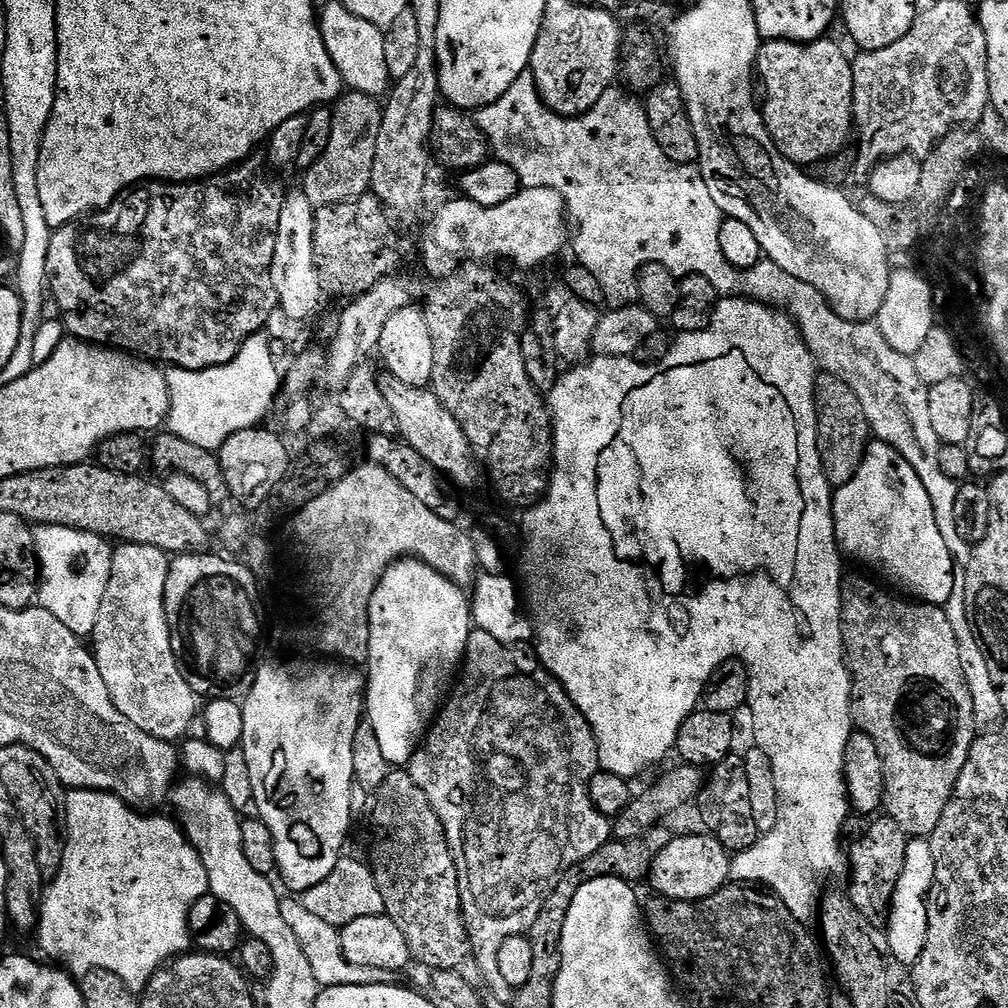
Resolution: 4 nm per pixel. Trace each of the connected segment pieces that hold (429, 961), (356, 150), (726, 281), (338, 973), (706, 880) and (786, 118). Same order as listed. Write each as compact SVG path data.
M392 770L389 771L386 782L382 782L382 786L376 789L371 810L372 828L376 831L376 837L372 840L370 867L378 882L378 890L382 890L385 913L392 919L394 926L398 926L402 934L406 934L406 946L410 946L413 961L417 965L425 964L428 970L452 968L462 974L462 978L466 978L470 986L483 989L485 982L482 970L478 970L462 914L458 866L448 845L446 830L438 814L430 806L430 798L426 798L422 786L414 782L407 770Z
M345 91L335 101L330 146L326 146L326 154L318 158L316 165L303 173L302 191L313 208L355 202L371 189L374 149L378 147L378 126L382 126L383 113L381 101L377 97L361 92Z
M531 71L523 72L518 78L514 78L514 82L510 86L510 90L506 90L506 94L502 94L502 98L498 98L498 102L494 102L490 106L479 109L475 113L474 119L477 127L480 128L482 134L488 140L491 151L494 153L495 159L502 163L509 164L518 176L522 178L524 188L549 188L554 190L564 200L564 211L566 219L571 228L570 236L570 252L574 257L575 263L582 265L586 270L590 270L590 274L594 274L594 278L598 278L598 286L602 288L604 295L604 304L609 309L613 308L626 308L629 307L636 300L636 274L642 266L647 264L661 264L666 266L666 270L670 270L678 278L681 276L701 276L706 278L706 282L710 282L710 286L714 286L714 290L721 297L724 298L743 298L745 300L753 300L759 304L766 304L775 306L788 313L793 320L796 321L796 326L800 330L800 336L806 342L806 346L812 351L812 356L816 360L817 365L827 375L837 376L842 382L846 382L846 386L850 386L850 390L854 390L854 394L858 394L858 402L862 402L862 410L868 419L868 427L871 435L875 439L886 442L890 446L894 446L894 450L898 450L898 454L902 454L902 458L906 458L906 462L910 462L910 466L914 466L914 472L918 474L918 478L922 478L922 486L926 486L926 494L930 494L930 502L934 506L934 518L938 522L938 530L942 530L942 538L946 538L946 550L950 550L950 554L954 557L956 565L952 573L954 574L954 594L950 594L946 609L950 622L953 623L954 633L957 634L958 646L961 648L962 670L965 671L966 682L969 684L970 694L973 695L972 707L970 709L971 715L976 715L975 723L980 726L992 726L997 723L1005 715L1006 709L1002 706L1002 702L998 698L998 690L994 686L994 678L990 678L990 669L986 667L986 658L980 649L980 641L977 634L972 630L972 623L968 621L968 611L964 603L966 602L966 574L970 566L970 558L972 557L973 545L963 540L961 534L958 534L957 523L954 520L954 506L958 498L959 487L957 481L946 478L946 474L942 474L942 469L938 466L938 450L941 443L938 434L934 434L934 426L930 422L930 402L928 401L929 385L922 382L922 378L918 378L918 370L916 369L916 361L913 357L906 354L898 354L898 350L894 350L894 346L890 346L890 342L886 342L886 338L882 338L880 333L880 326L875 322L857 322L854 320L844 320L828 305L828 299L824 297L818 290L814 290L814 286L810 286L810 282L802 282L802 278L794 278L794 274L786 274L786 270L782 270L782 266L778 266L772 260L764 258L759 264L750 269L738 269L726 260L722 254L722 247L719 241L719 230L723 226L726 219L724 213L718 210L718 205L714 203L714 198L710 198L710 189L706 187L706 182L702 178L699 167L691 164L675 164L670 162L670 158L666 158L666 154L662 154L662 150L658 146L658 142L652 137L650 130L650 122L648 121L648 114L643 103L640 104L635 95L629 94L627 91L619 92L619 87L613 86L608 89L606 94L602 94L602 98L598 98L598 102L594 102L594 106L589 112L584 112L580 116L560 116L557 112L552 112L542 102L540 91L536 89L536 83L532 77Z
M281 899L280 909L286 926L294 930L294 938L298 938L298 946L302 946L306 959L310 962L310 970L314 970L314 978L321 989L334 986L374 986L375 984L400 984L401 973L390 970L378 970L374 966L354 966L354 962L346 962L346 954L342 954L342 938L340 929L330 926L323 918L318 918L311 910L306 910L303 899Z
M676 834L673 835L670 846L666 846L666 850L662 850L658 858L654 858L654 866L648 872L647 879L652 880L651 891L655 895L675 900L701 900L729 883L731 871L730 853L722 846L722 842L707 834Z
M832 38L811 40L808 44L795 44L792 40L764 40L756 55L755 75L764 83L762 111L764 124L777 150L792 164L809 166L829 159L845 147L848 135L854 132L852 99L854 74L852 60Z

